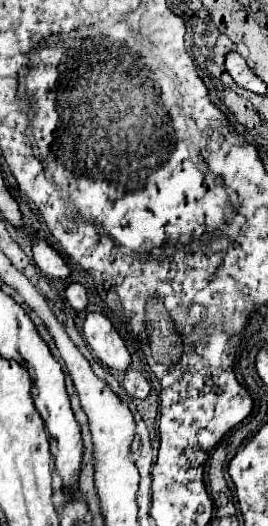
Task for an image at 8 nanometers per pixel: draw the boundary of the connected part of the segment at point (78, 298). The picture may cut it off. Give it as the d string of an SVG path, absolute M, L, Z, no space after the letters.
M70 282L70 284L66 286L64 296L66 296L68 304L70 304L76 312L80 312L80 310L84 310L84 308L88 306L88 296L86 296L86 290L84 290L82 284L74 284L74 282Z

